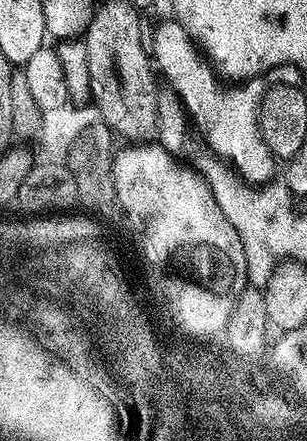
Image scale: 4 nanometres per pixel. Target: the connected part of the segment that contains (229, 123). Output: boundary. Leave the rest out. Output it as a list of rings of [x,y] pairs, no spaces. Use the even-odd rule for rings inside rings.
[[[168,17],[153,31],[153,43],[151,39],[151,59],[163,74],[169,78],[168,86],[177,92],[178,97],[184,103],[186,112],[203,127],[207,129],[207,139],[210,145],[225,158],[230,159],[232,166],[240,173],[241,177],[253,183],[268,182],[275,173],[275,158],[267,145],[261,140],[260,126],[257,123],[258,107],[261,101],[260,90],[252,91],[249,85],[241,85],[238,91],[217,91],[218,76],[212,66],[203,60],[202,54],[185,32],[181,23],[176,18]]]

